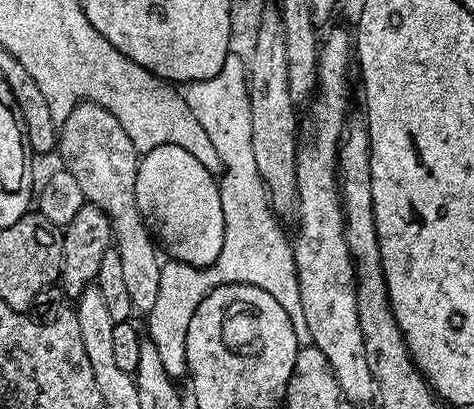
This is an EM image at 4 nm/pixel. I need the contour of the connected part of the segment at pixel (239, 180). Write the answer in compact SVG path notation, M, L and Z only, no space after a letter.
M237 54L227 56L220 74L207 80L191 80L181 89L181 94L186 99L188 110L208 134L208 142L216 148L220 156L222 173L218 180L220 190L220 206L224 206L224 246L220 250L220 258L206 268L193 268L182 264L178 260L167 259L160 270L160 290L156 293L156 304L148 313L150 332L148 339L154 344L156 354L160 354L160 362L171 378L185 377L186 370L186 331L188 322L203 298L209 292L222 284L251 284L260 286L260 290L268 290L280 306L284 306L288 318L292 318L292 330L296 330L296 338L300 342L310 340L308 322L304 322L304 306L300 306L300 288L298 275L294 270L294 249L288 236L282 233L279 217L270 205L270 198L266 195L266 187L256 170L256 157L252 154L252 110L248 106L248 86L246 85L246 64Z

